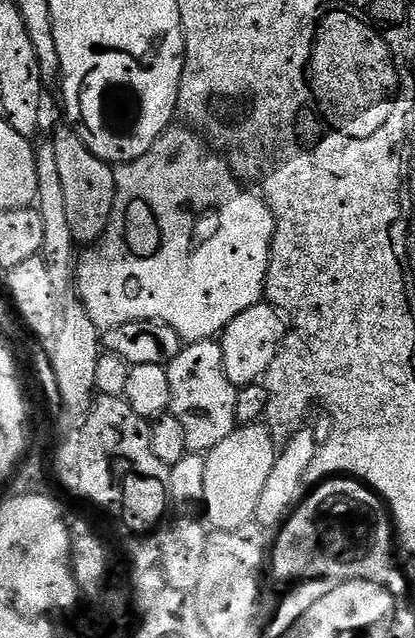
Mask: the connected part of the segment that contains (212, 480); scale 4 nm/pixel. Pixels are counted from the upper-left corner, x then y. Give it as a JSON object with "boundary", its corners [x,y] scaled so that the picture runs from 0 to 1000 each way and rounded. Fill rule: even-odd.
{"boundary":[[[634,661],[593,663],[571,668],[566,676],[545,685],[525,697],[516,697],[511,707],[496,713],[496,773],[487,799],[501,806],[496,820],[511,832],[561,832],[600,824],[614,815],[622,798],[622,777],[631,773],[631,765],[641,762],[641,754],[651,748],[651,735],[660,735],[665,715],[670,712],[667,690],[655,687],[653,676]]]}

